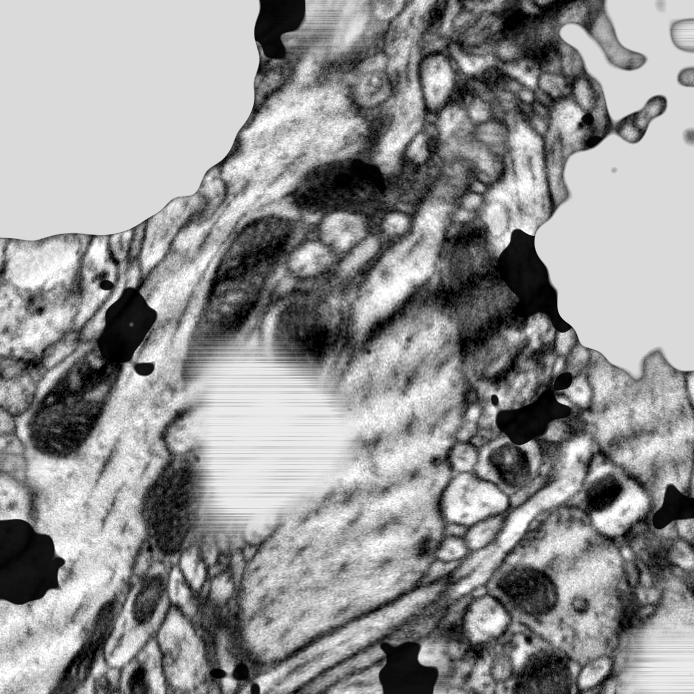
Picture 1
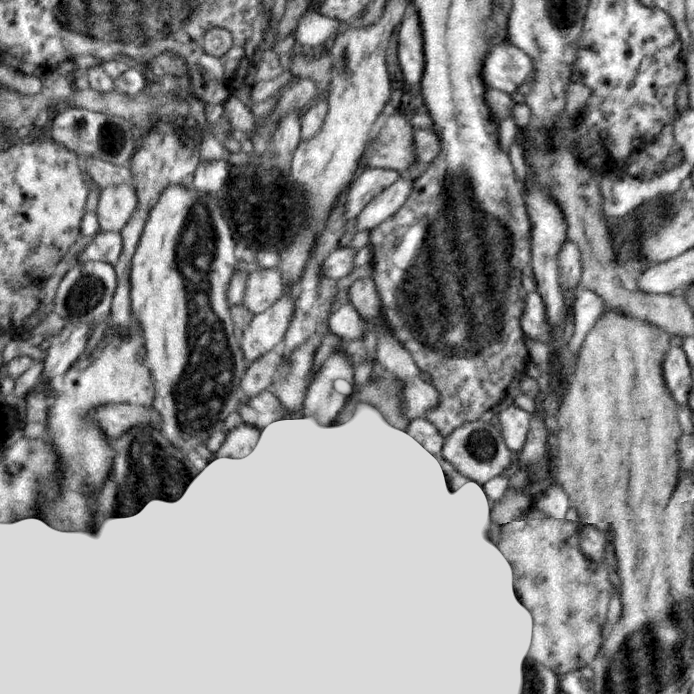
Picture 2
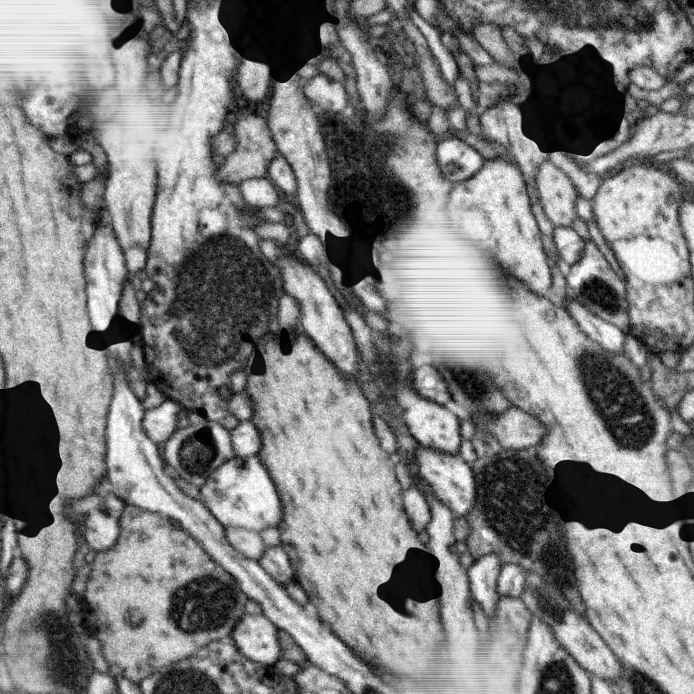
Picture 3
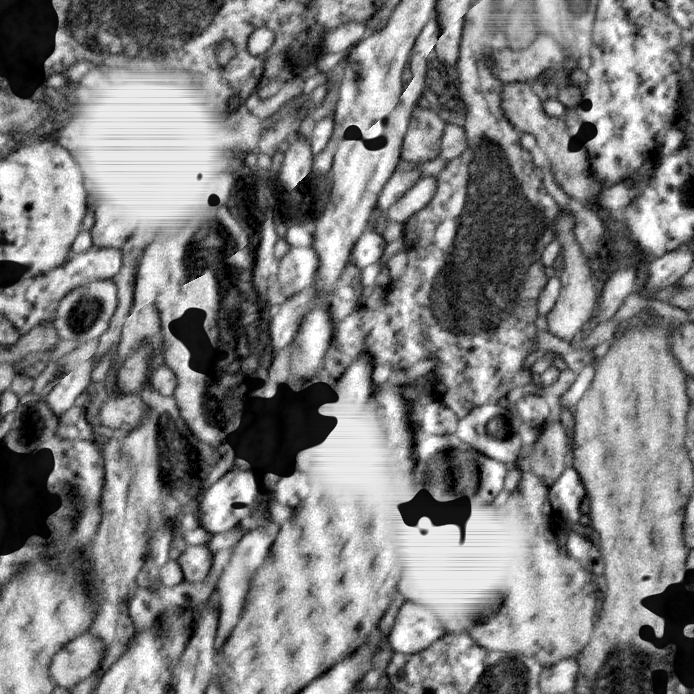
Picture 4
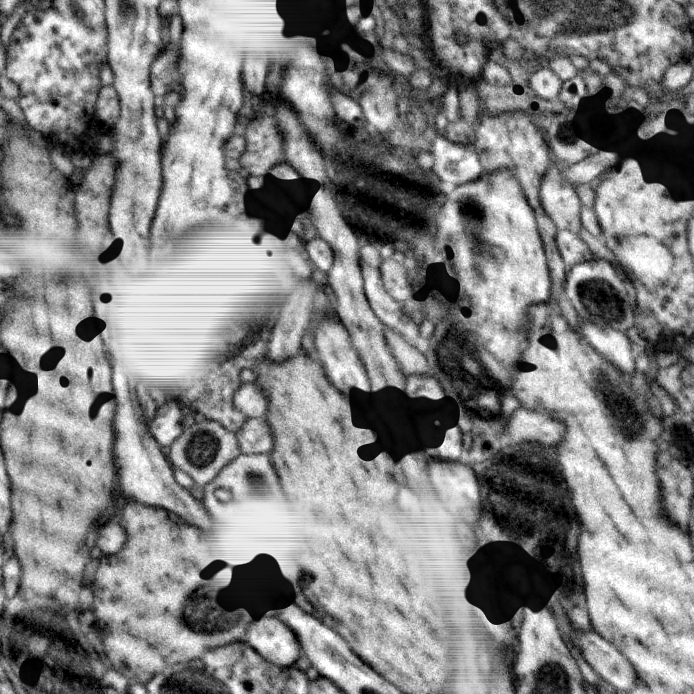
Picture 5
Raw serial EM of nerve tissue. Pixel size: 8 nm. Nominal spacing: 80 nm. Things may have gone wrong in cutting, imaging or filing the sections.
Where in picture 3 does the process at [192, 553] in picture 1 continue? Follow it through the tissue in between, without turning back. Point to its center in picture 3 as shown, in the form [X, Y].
[483, 573]

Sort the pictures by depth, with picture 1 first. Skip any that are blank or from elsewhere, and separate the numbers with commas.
1, 3, 5, 2, 4

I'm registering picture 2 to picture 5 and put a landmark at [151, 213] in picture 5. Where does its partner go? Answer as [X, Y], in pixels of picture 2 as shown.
[528, 215]

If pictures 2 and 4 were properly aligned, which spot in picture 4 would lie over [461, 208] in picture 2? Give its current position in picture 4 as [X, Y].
[491, 199]

